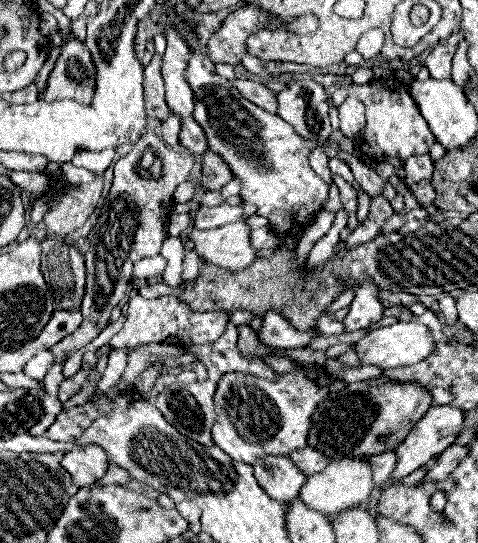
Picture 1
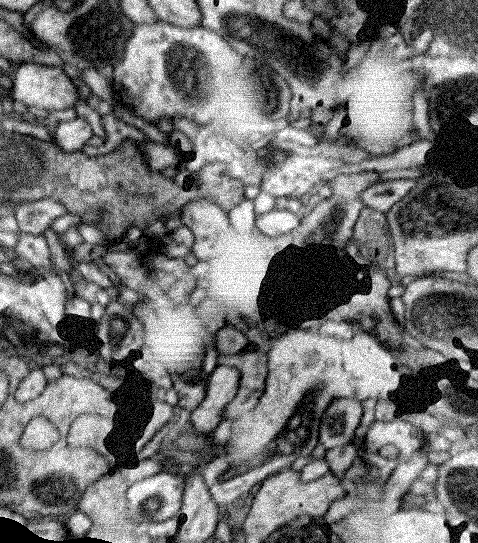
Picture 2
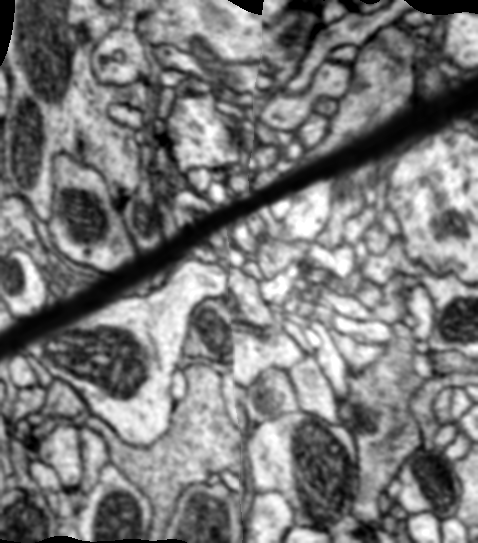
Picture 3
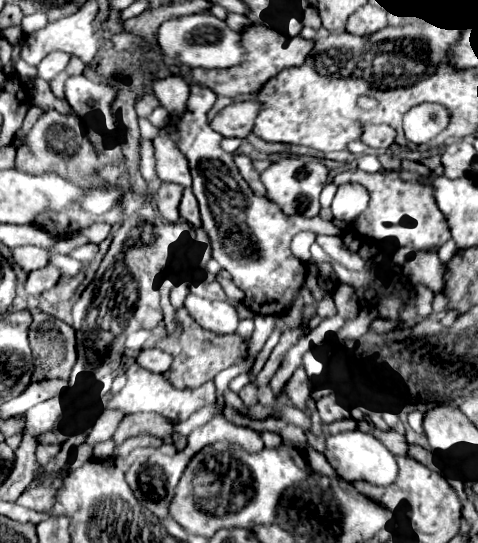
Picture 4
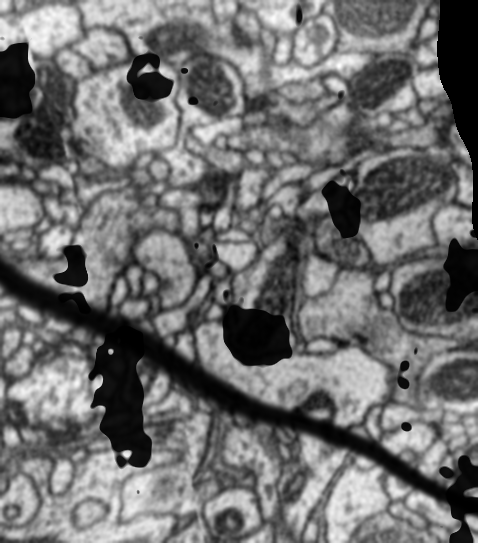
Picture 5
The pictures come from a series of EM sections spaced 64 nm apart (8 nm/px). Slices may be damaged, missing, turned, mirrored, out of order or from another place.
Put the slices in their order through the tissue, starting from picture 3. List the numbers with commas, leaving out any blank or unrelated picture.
3, 5, 2, 1, 4

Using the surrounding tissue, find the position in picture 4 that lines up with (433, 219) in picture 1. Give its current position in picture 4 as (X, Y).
(423, 320)

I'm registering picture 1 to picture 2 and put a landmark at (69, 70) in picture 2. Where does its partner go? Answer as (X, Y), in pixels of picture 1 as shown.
(381, 368)

